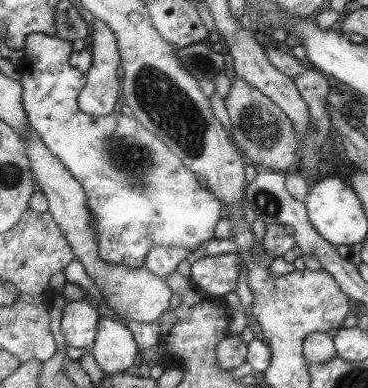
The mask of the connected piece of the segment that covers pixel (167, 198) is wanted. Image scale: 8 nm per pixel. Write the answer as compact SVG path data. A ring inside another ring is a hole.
M29 34L24 43L24 54L16 64L17 71L20 73L19 84L21 85L21 106L26 115L26 121L30 129L36 132L36 136L42 139L46 144L47 150L56 159L63 163L63 166L72 173L72 176L79 181L83 190L87 194L87 205L90 207L93 215L93 224L95 225L95 235L99 243L99 258L104 263L112 263L112 265L124 265L124 267L140 268L144 265L144 256L146 252L154 244L156 245L175 245L176 247L186 248L189 253L196 249L198 245L208 242L214 238L214 225L220 221L225 215L225 207L223 203L198 179L198 175L191 169L184 167L179 156L176 156L170 148L154 133L147 131L138 120L134 117L125 117L121 113L112 111L108 116L90 116L80 110L78 104L79 91L87 83L86 75L79 69L70 64L72 53L71 43L67 40L58 39L56 36L46 36L43 34Z

